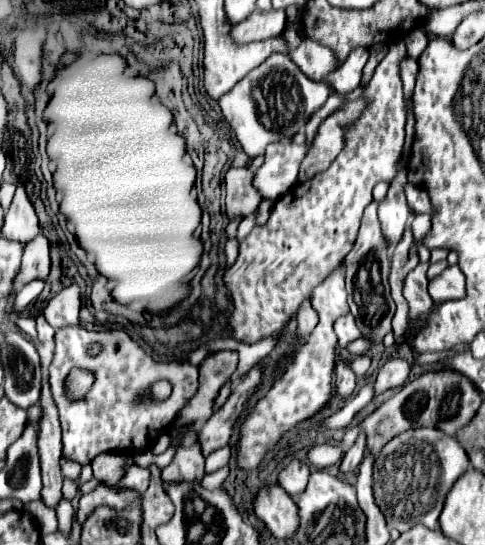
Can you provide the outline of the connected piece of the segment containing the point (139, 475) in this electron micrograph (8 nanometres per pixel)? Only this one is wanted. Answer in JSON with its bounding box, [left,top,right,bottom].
[111,466,149,497]

